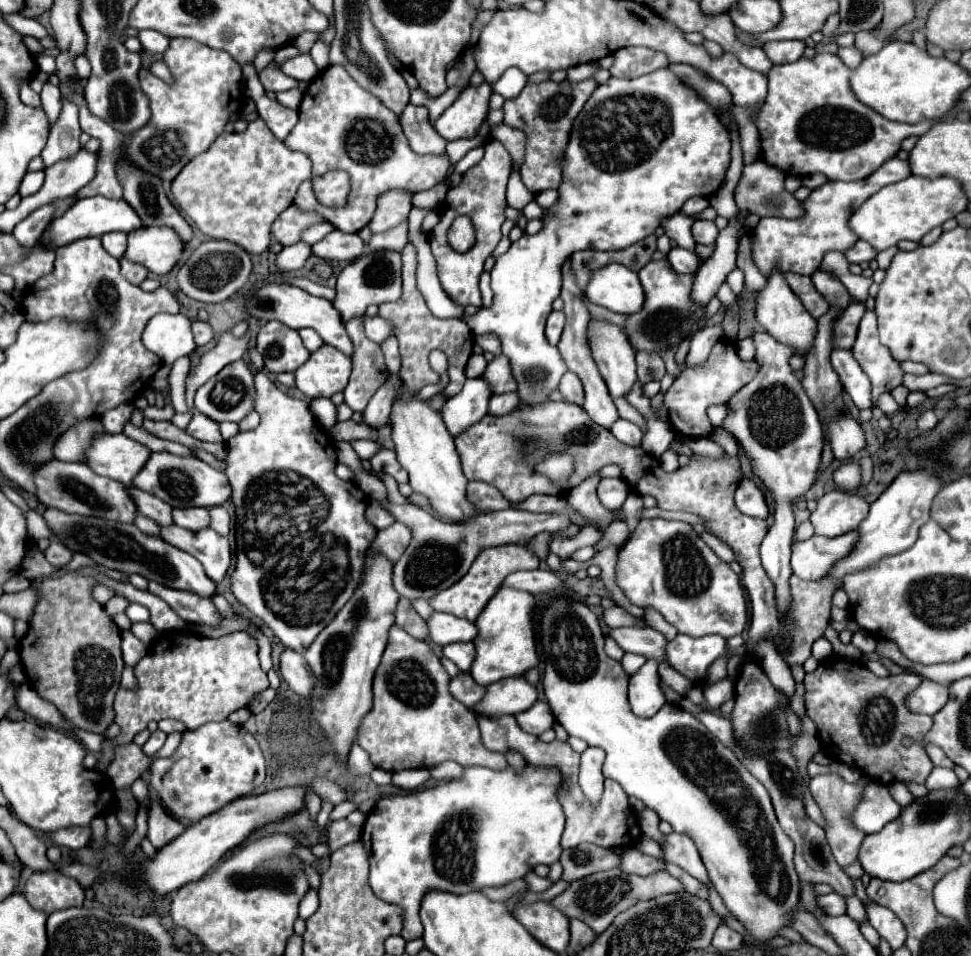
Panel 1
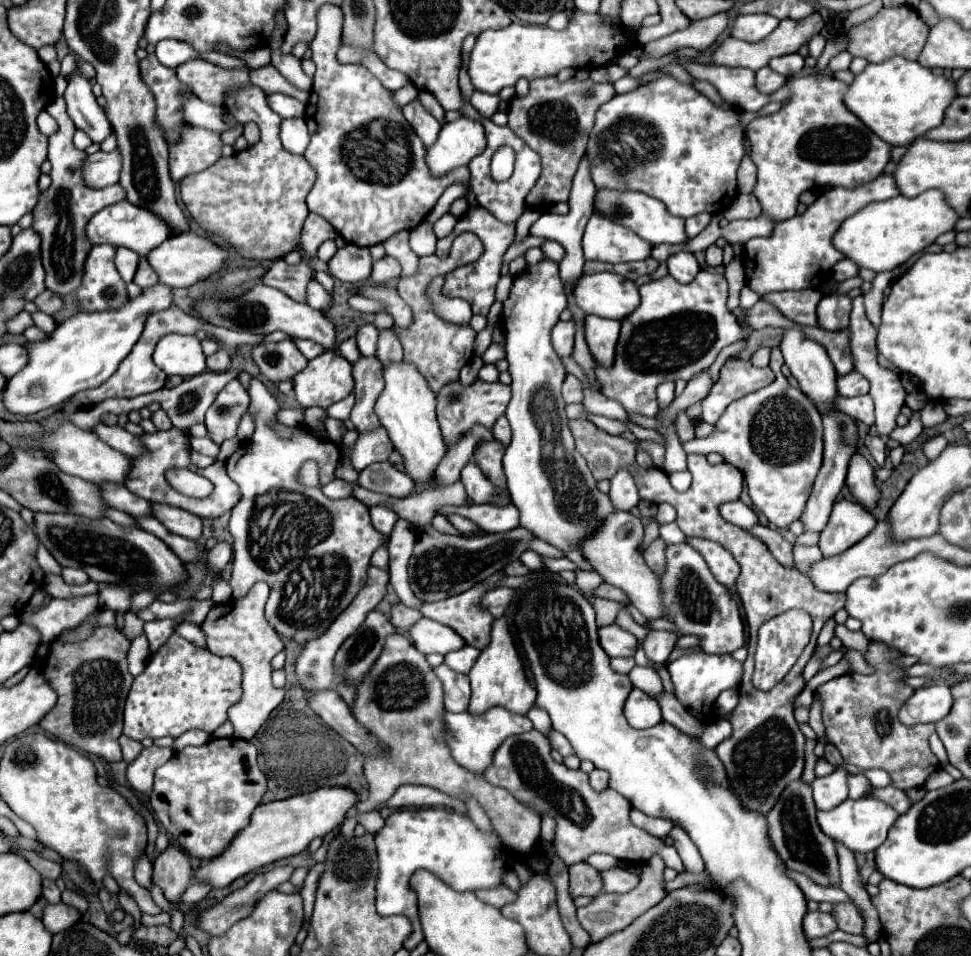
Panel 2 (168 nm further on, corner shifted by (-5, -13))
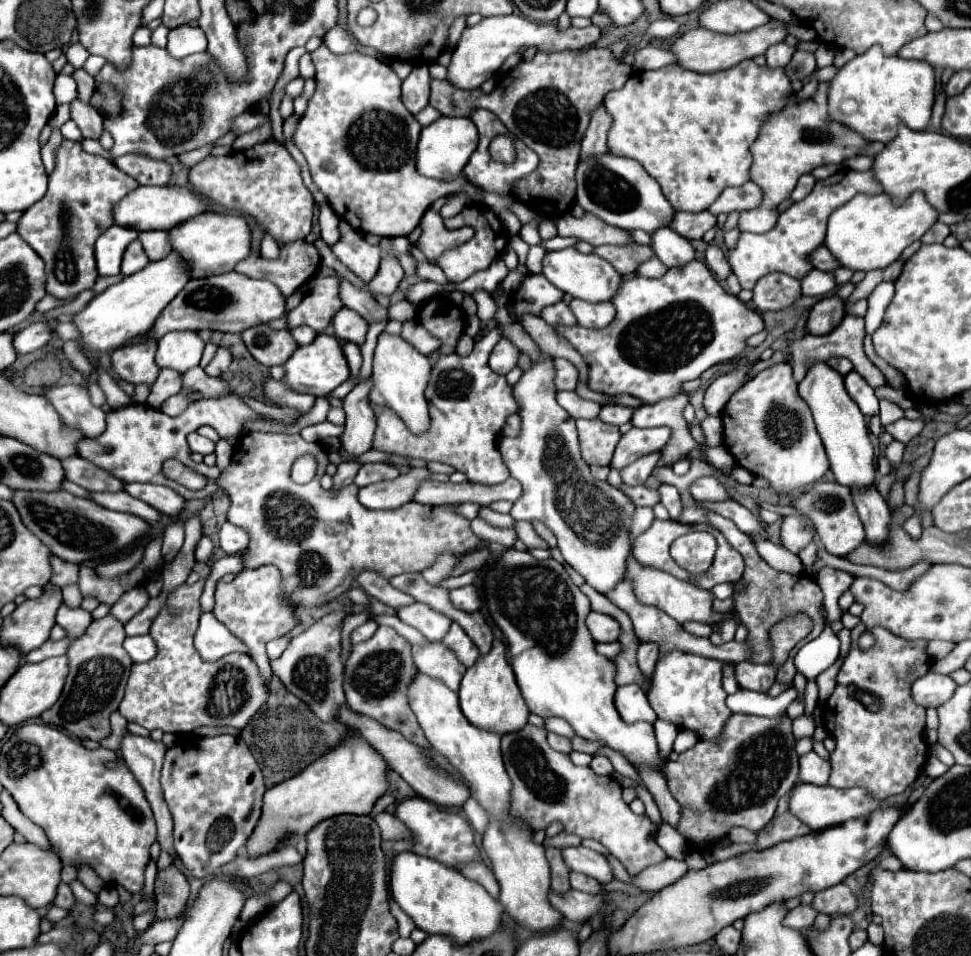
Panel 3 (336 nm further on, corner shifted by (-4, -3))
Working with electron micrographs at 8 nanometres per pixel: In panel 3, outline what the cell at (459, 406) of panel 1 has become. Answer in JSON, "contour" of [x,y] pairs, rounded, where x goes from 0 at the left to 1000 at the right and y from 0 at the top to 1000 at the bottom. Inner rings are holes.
{"contour":[[[422,490],[406,502],[393,502],[369,513],[369,523],[379,533],[408,533],[426,521],[430,508],[443,502],[445,494],[441,490]]]}

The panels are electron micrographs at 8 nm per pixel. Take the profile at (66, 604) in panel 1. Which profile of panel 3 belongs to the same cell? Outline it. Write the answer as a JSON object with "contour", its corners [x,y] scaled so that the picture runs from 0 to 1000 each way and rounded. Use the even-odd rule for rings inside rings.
{"contour":[[[107,644],[97,649],[89,663],[78,667],[70,676],[70,707],[60,734],[43,747],[47,757],[56,757],[82,774],[97,774],[103,776],[105,772],[113,770],[113,747],[122,743],[122,736],[128,728],[128,720],[134,707],[136,690],[128,682],[126,672],[130,663],[126,653],[115,644]]]}

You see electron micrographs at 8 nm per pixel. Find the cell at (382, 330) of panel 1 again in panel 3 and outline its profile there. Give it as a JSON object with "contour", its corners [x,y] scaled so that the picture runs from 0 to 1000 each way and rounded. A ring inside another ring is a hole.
{"contour":[[[352,322],[344,328],[344,343],[346,343],[346,351],[352,356],[360,356],[365,360],[375,360],[377,349],[379,349],[379,337],[367,328],[360,322]]]}

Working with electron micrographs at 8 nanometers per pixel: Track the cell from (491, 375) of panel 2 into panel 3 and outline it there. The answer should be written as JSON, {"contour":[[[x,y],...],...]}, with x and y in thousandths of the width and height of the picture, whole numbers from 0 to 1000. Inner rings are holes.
{"contour":[[[515,354],[515,358],[509,362],[509,366],[505,370],[503,381],[511,391],[521,391],[531,383],[531,377],[533,377],[531,362],[523,354]]]}

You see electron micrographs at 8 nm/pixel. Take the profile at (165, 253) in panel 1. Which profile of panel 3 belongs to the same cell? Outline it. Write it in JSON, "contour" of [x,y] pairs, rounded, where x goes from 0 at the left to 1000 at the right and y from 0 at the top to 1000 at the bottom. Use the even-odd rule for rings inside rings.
{"contour":[[[204,224],[177,241],[173,241],[177,262],[185,266],[196,282],[196,291],[214,291],[220,287],[239,285],[241,278],[257,266],[257,241],[251,226],[243,224]]]}

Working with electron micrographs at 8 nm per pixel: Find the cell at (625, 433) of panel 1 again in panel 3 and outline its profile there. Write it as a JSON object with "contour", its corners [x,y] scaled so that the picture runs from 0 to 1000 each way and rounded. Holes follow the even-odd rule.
{"contour":[[[671,473],[671,475],[665,475],[661,479],[657,479],[655,483],[651,483],[645,494],[641,494],[641,504],[645,508],[659,508],[665,504],[665,500],[669,498],[669,494],[678,487],[678,481],[680,481],[680,475],[678,473]]]}

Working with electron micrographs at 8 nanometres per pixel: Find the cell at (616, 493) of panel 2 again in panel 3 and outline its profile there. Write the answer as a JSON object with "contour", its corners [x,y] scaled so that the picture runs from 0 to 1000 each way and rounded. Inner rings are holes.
{"contour":[[[684,446],[682,448],[651,448],[636,462],[628,487],[641,494],[659,477],[667,473],[678,473],[688,462],[688,458],[690,458],[690,450],[686,450]]]}

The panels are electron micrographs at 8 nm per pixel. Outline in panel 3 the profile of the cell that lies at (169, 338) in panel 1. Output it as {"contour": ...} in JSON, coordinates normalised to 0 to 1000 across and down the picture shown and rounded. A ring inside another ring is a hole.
{"contour":[[[200,345],[173,347],[163,358],[161,381],[165,385],[179,385],[183,389],[192,389],[206,381],[210,366],[210,358]]]}

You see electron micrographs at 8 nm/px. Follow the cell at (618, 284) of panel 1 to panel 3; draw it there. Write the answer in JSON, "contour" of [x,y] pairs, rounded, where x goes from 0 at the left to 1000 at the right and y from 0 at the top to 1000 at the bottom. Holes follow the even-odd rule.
{"contour":[[[581,259],[575,264],[564,264],[560,274],[558,274],[558,287],[579,305],[604,314],[604,316],[628,316],[639,299],[641,299],[641,287],[636,287],[636,282],[632,282],[632,278],[628,278],[628,274],[612,268],[612,266],[599,266],[593,264],[591,259]]]}

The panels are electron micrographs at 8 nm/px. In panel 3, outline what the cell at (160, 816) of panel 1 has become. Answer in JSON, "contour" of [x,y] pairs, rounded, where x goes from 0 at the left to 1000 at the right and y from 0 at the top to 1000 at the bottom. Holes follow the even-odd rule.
{"contour":[[[179,904],[163,910],[159,923],[159,937],[165,960],[177,960],[187,956],[194,941],[194,921],[189,912]]]}

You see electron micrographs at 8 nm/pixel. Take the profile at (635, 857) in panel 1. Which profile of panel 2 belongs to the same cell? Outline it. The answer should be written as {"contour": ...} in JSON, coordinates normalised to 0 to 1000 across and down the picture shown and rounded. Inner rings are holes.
{"contour":[[[625,908],[619,910],[617,916],[621,921],[621,933],[633,933],[633,935],[644,935],[652,931],[658,923],[658,916],[642,908]]]}

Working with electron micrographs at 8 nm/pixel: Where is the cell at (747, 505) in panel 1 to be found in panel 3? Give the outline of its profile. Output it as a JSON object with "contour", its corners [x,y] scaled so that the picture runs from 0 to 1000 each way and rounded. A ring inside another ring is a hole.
{"contour":[[[721,500],[713,506],[711,517],[719,523],[719,525],[746,525],[746,523],[754,523],[752,517],[748,515],[748,510],[737,502],[737,500]]]}

